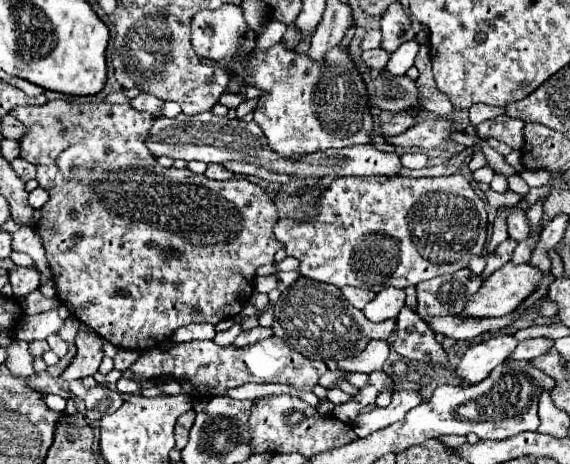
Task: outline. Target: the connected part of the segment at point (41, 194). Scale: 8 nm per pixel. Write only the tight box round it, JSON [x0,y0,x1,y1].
[28,186,48,210]

